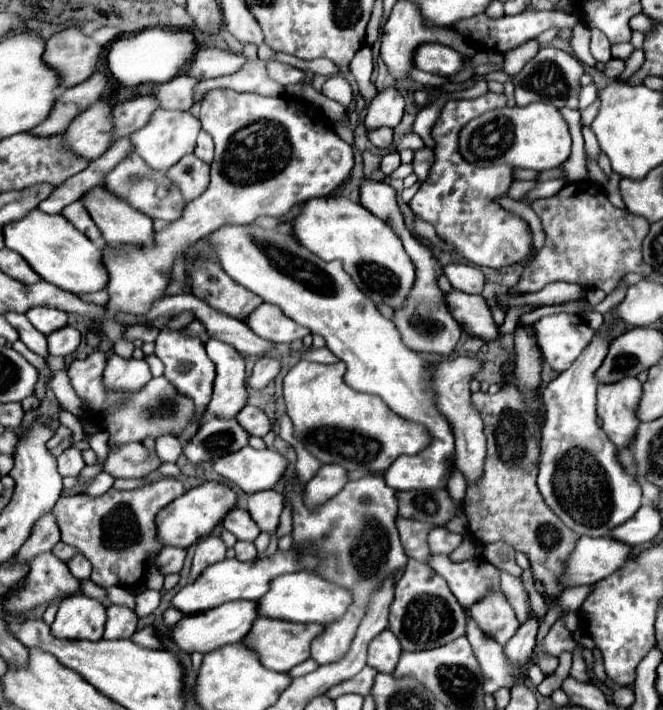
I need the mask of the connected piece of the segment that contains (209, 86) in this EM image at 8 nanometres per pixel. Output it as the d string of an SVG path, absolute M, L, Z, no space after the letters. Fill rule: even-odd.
M255 60L245 64L237 74L233 76L223 76L223 78L215 78L215 80L205 80L199 82L199 88L195 88L195 102L203 100L203 96L213 90L213 88L233 88L233 90L249 90L249 92L257 92L257 94L269 94L269 96L277 96L283 94L285 90L275 84L273 80L267 78L265 68L263 68L263 60Z

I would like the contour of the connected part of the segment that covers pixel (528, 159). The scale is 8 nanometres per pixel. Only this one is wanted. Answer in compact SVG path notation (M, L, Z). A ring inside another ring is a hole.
M543 102L529 106L507 106L491 110L467 122L459 132L459 152L467 162L479 166L511 164L515 168L531 168L537 172L561 166L571 154L571 134L561 112Z

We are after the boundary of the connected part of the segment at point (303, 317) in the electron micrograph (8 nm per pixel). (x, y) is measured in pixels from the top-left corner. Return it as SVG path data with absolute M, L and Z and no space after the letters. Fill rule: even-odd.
M221 226L211 234L211 244L223 270L241 286L261 296L263 302L275 304L297 324L321 334L327 348L347 364L345 382L359 392L381 396L381 400L399 416L425 424L433 442L415 456L399 456L385 472L387 486L395 490L437 490L447 486L451 458L455 454L451 426L431 406L427 392L425 362L409 350L399 330L387 320L377 306L363 296L351 276L339 262L323 262L303 248L295 238L269 232L259 226Z

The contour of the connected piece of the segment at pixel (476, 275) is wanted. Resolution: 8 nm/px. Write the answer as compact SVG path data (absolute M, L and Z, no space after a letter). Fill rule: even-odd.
M449 264L443 268L445 276L449 278L451 286L455 290L467 292L467 294L481 294L485 286L485 276L477 266L471 264Z

